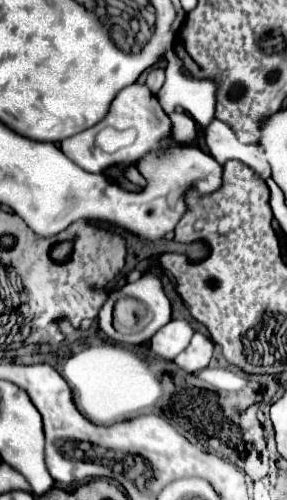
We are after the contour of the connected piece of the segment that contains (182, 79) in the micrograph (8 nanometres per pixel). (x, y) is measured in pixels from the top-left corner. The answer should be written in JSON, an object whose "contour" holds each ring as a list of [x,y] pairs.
{"contour":[[[174,51],[166,55],[166,83],[156,93],[160,105],[166,113],[172,113],[174,107],[182,107],[198,125],[210,123],[214,117],[214,99],[216,85],[210,79],[194,79],[188,71],[184,71],[182,61]]]}

